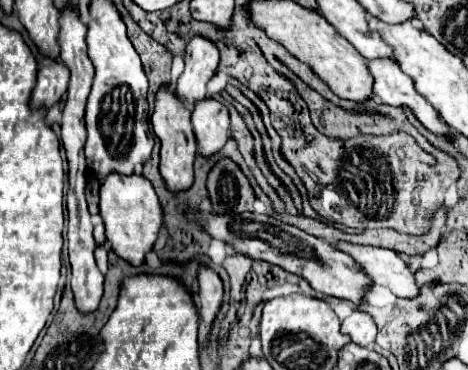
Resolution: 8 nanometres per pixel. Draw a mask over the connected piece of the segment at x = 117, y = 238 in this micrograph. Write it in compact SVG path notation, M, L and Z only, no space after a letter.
M110 174L100 186L100 216L106 226L106 240L110 248L128 264L140 266L144 256L154 248L162 226L162 208L152 184L138 174Z

